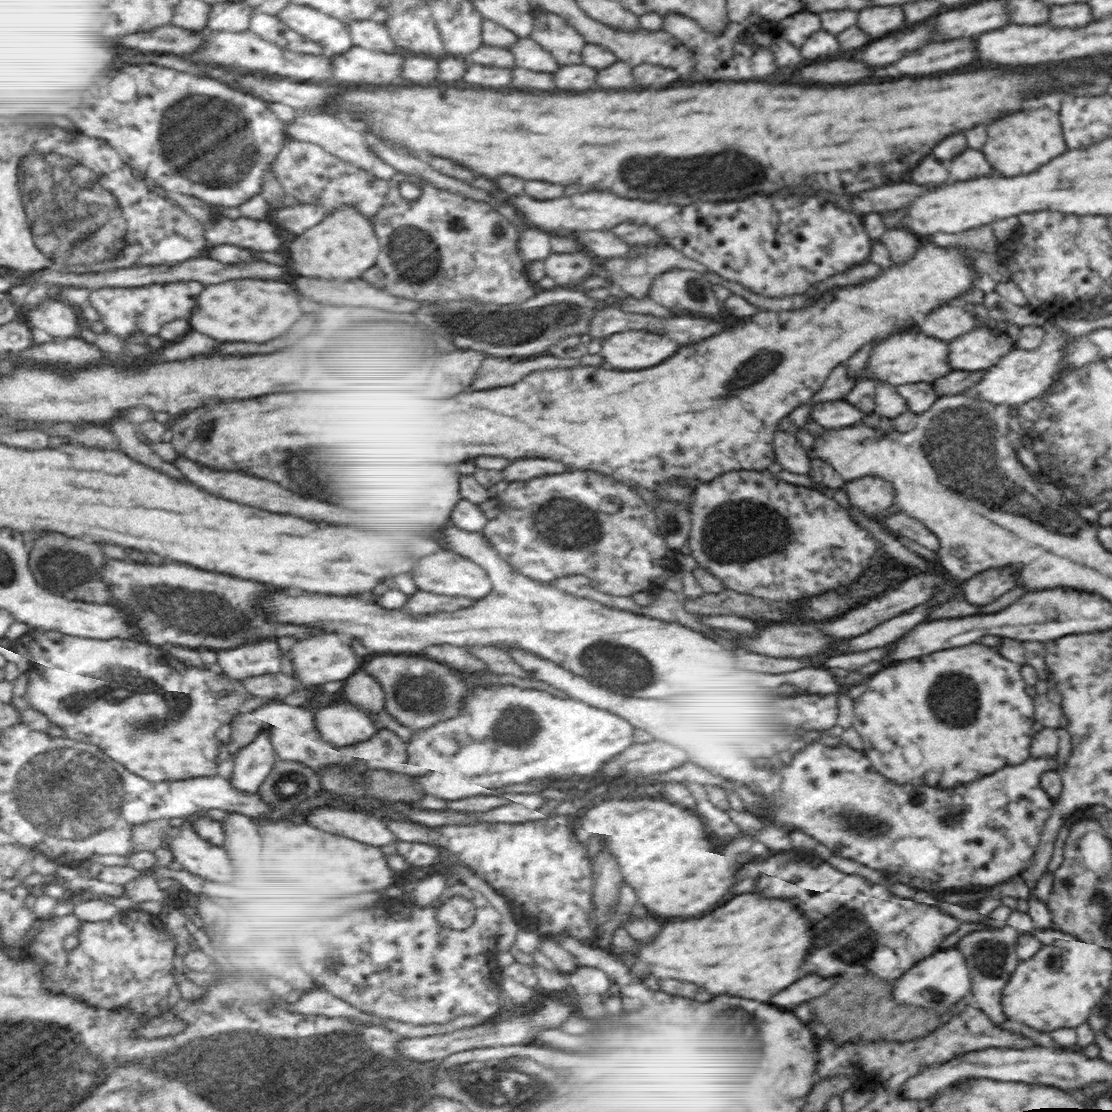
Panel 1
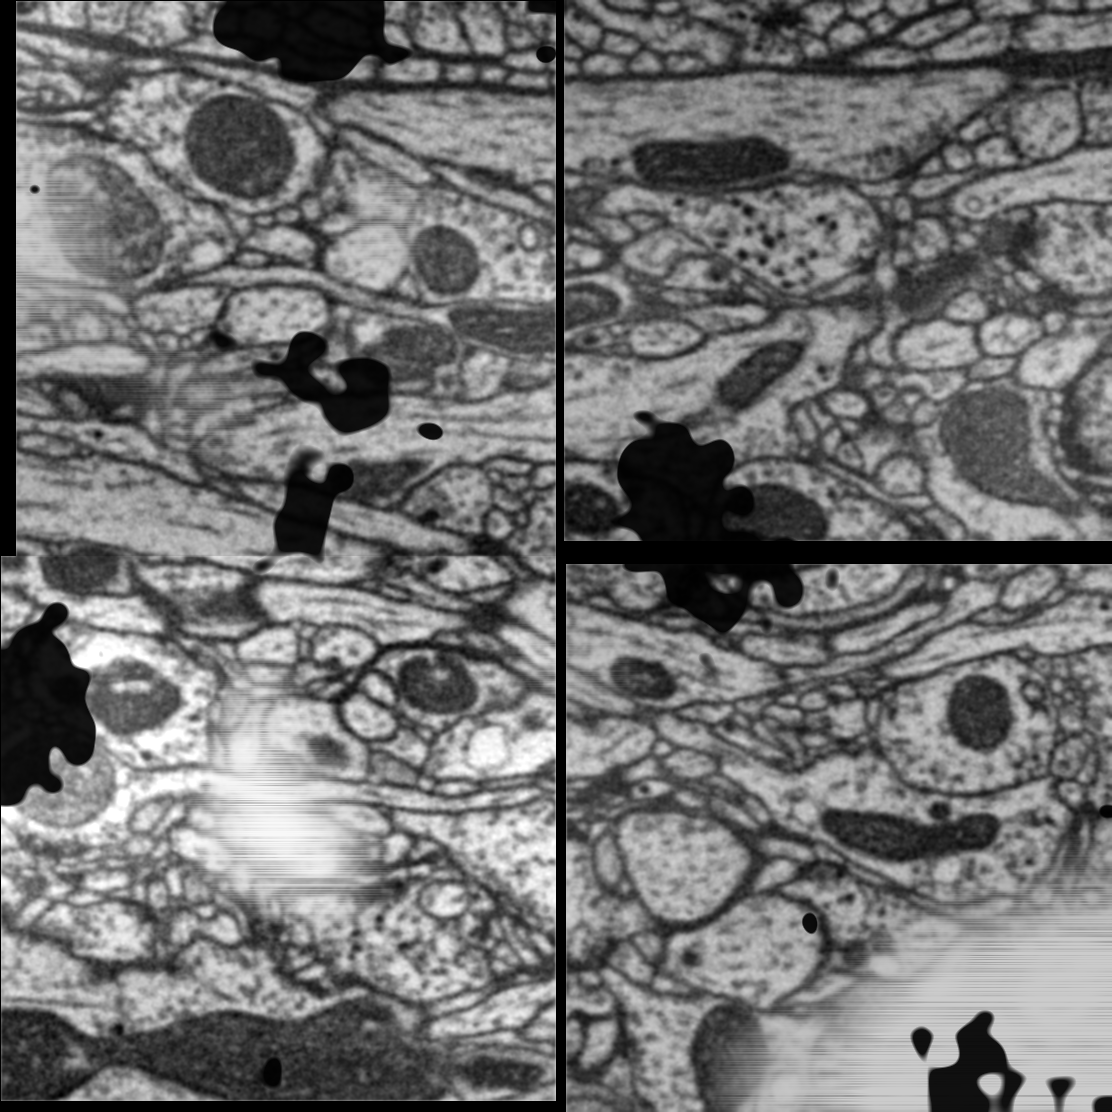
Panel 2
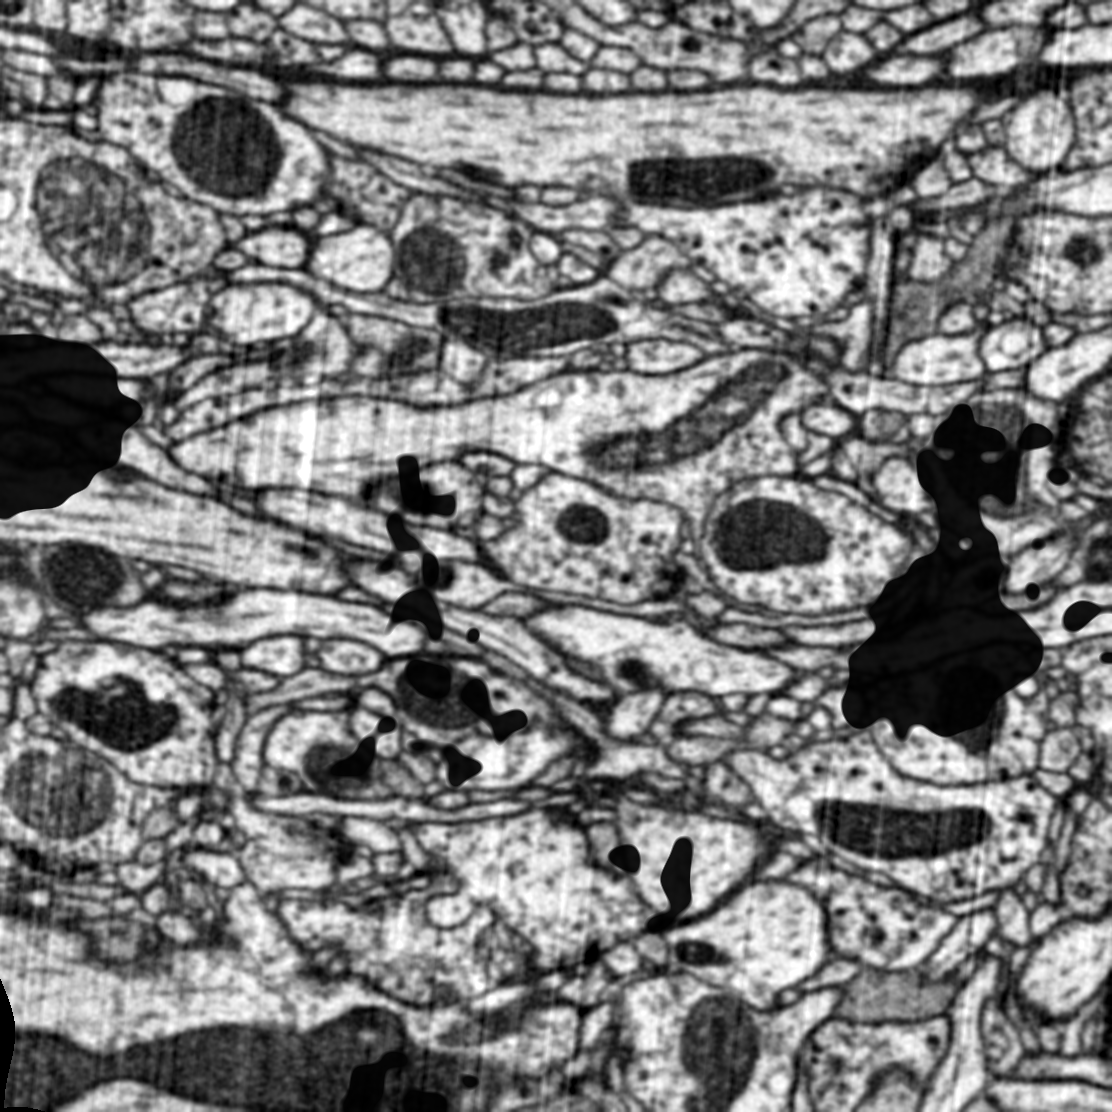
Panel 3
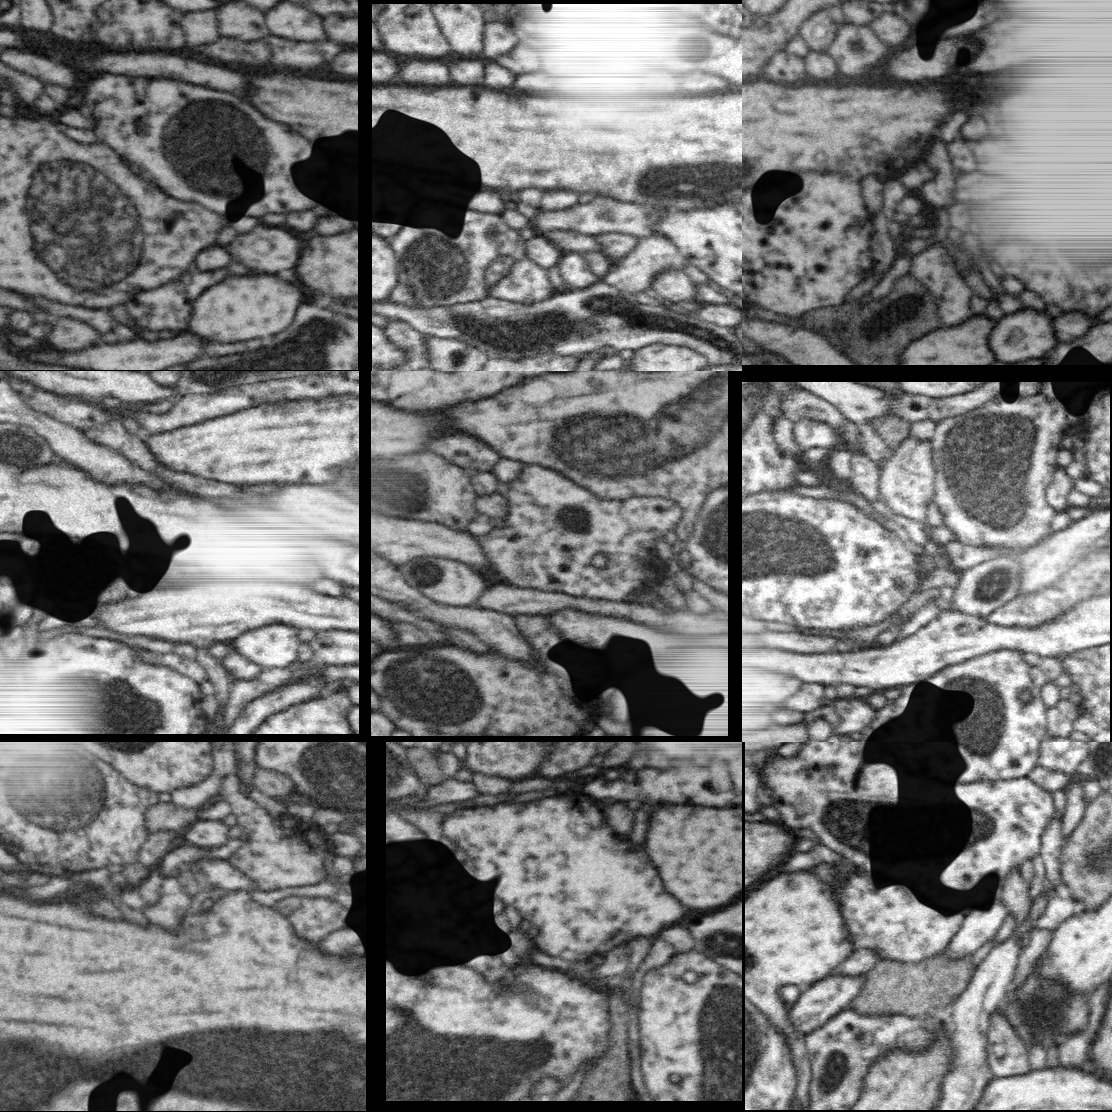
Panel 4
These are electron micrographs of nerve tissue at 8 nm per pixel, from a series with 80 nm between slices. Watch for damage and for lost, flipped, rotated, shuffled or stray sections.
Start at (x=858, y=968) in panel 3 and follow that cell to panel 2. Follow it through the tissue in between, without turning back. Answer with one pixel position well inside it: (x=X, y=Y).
(x=836, y=984)

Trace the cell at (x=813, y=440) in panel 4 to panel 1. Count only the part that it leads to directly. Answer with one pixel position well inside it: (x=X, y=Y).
(x=836, y=415)

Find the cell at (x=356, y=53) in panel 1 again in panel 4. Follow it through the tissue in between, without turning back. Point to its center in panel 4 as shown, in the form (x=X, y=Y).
(x=418, y=72)

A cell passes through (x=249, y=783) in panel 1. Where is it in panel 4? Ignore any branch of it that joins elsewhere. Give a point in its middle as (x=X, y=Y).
(x=279, y=700)

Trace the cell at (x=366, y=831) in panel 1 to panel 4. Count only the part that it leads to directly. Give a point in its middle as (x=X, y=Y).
(x=402, y=833)

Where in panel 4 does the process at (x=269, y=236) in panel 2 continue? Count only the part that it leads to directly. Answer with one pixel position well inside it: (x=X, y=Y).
(x=266, y=250)

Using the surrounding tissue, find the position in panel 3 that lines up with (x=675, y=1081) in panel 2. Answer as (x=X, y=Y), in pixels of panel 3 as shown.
(x=665, y=1073)

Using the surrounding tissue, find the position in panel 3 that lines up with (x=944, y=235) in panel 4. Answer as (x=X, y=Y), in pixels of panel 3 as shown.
(x=944, y=241)

